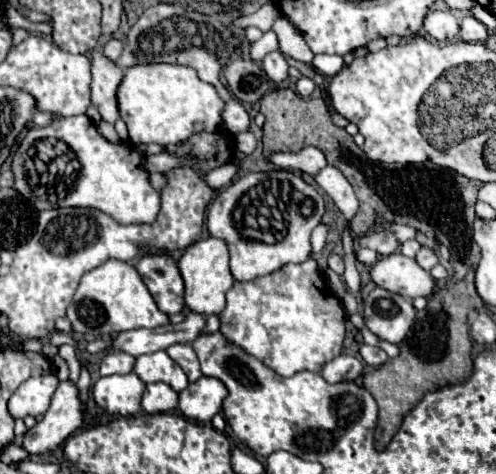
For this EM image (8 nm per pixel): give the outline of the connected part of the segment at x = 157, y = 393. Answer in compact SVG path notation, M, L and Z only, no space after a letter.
M156 382L156 384L146 384L144 396L142 396L142 408L150 414L158 414L158 412L170 412L178 406L178 394L166 386L164 382Z

